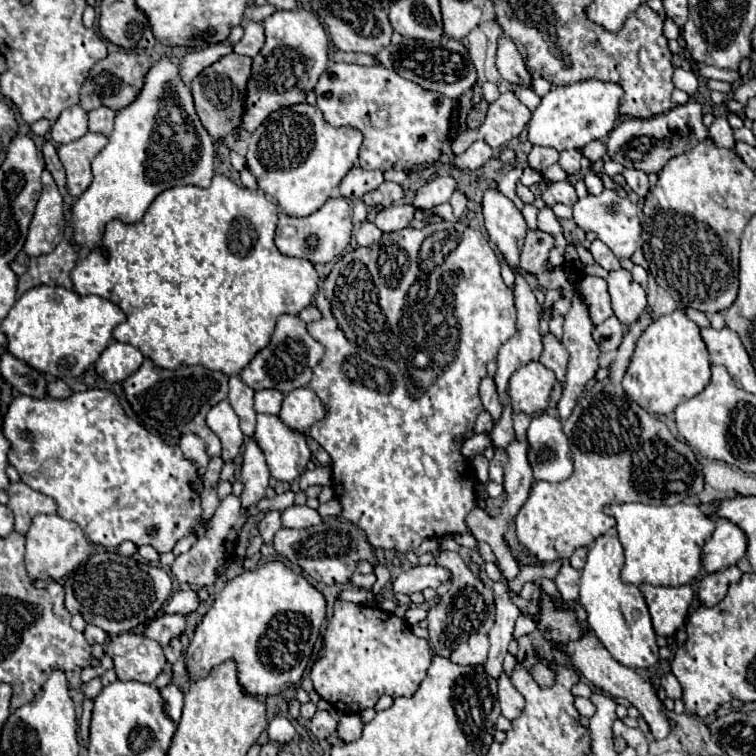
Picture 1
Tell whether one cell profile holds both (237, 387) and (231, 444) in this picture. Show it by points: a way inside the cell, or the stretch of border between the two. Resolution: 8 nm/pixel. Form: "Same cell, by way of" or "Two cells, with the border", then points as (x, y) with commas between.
Two cells, with the border (227, 399), (230, 402), (232, 409), (234, 409), (234, 411), (236, 412), (236, 415), (239, 419), (240, 429), (244, 432), (244, 435), (247, 439)

